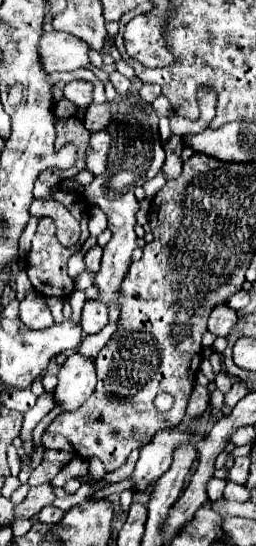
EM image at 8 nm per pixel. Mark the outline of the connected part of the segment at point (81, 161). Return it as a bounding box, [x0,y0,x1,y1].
[44,115,91,185]

